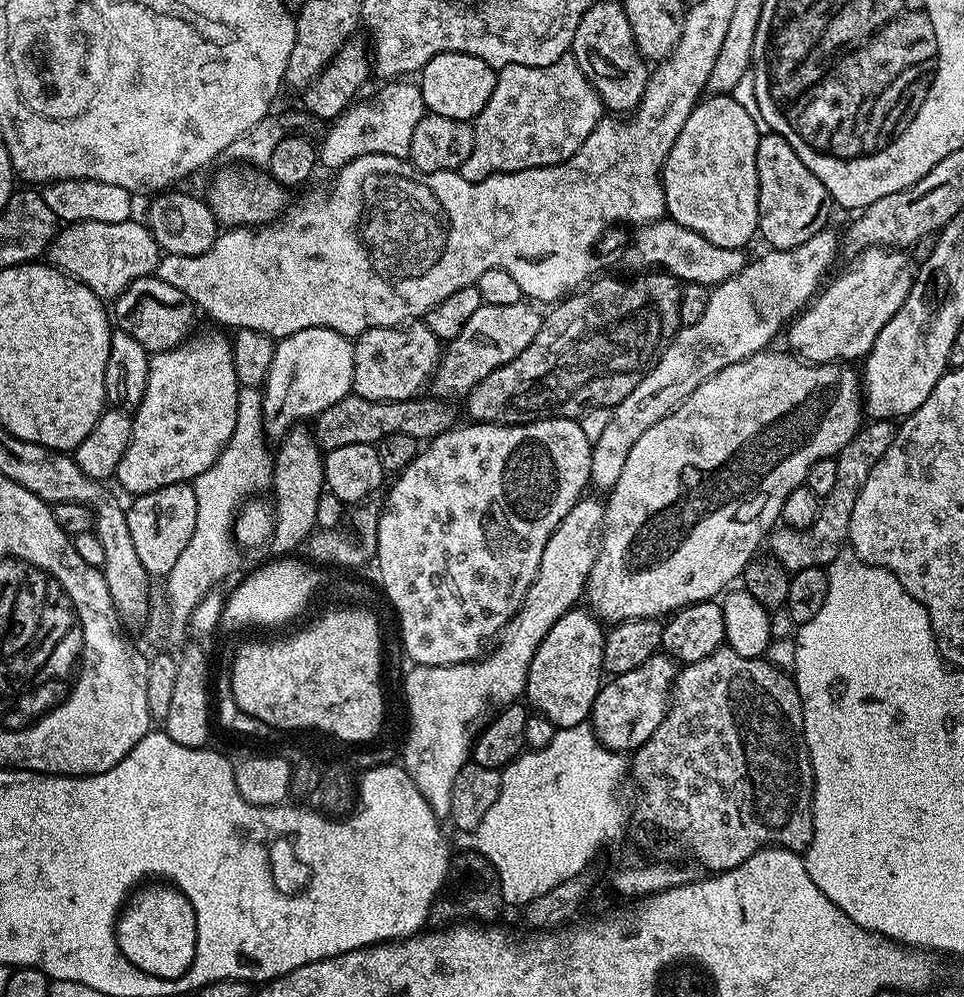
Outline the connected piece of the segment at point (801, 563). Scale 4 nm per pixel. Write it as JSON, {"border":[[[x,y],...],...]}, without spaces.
{"border":[[[872,420],[865,423],[860,431],[846,442],[839,456],[835,457],[838,466],[838,478],[834,481],[834,490],[823,497],[818,518],[809,528],[790,528],[780,526],[767,537],[766,548],[769,548],[771,559],[779,562],[789,573],[807,568],[824,568],[831,564],[833,558],[848,544],[850,530],[850,514],[854,510],[854,502],[858,502],[858,494],[862,486],[866,486],[866,478],[870,478],[870,470],[890,450],[890,442],[894,442],[897,425],[891,420]]]}

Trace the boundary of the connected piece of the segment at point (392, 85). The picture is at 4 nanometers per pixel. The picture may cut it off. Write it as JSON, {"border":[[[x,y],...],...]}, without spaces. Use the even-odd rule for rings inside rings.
{"border":[[[395,80],[382,87],[372,98],[349,105],[343,115],[329,125],[330,130],[318,154],[319,163],[323,167],[325,165],[331,170],[339,170],[354,158],[372,153],[384,153],[400,159],[407,157],[414,129],[426,114],[421,90],[417,83],[410,80]]]}

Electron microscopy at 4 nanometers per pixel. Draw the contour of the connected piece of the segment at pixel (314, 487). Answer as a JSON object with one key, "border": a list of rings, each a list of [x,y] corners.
{"border":[[[303,427],[290,431],[279,445],[280,452],[273,457],[271,489],[274,490],[275,530],[269,541],[268,550],[275,557],[293,553],[299,545],[315,531],[318,502],[324,492],[323,455],[315,437]]]}

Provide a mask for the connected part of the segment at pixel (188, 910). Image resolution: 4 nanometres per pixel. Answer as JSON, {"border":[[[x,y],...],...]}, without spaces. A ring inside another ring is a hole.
{"border":[[[170,884],[139,889],[125,905],[116,923],[116,941],[123,956],[144,973],[177,980],[188,972],[197,950],[197,916],[189,899]]]}

